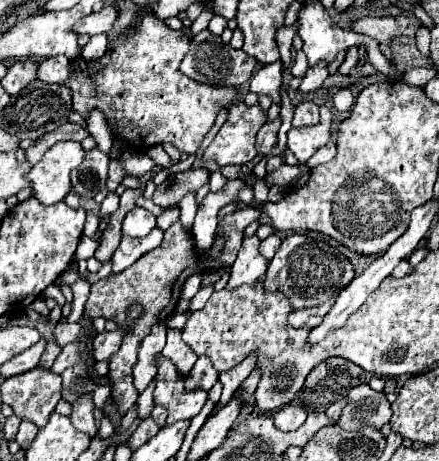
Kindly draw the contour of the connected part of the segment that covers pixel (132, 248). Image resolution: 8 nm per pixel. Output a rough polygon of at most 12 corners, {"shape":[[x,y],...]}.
{"shape":[[164,232],[144,238],[122,236],[112,256],[112,272],[122,272],[158,248]]}

